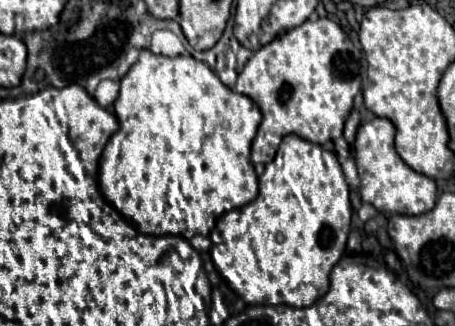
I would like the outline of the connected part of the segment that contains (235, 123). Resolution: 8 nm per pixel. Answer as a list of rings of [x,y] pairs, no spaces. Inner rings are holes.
[[[141,49],[137,63],[121,79],[121,91],[113,107],[121,125],[101,155],[99,189],[141,233],[179,235],[185,239],[197,234],[208,236],[217,217],[257,197],[258,176],[249,159],[249,149],[261,123],[261,111],[249,97],[223,85],[203,61],[195,61],[191,55],[163,57]]]

